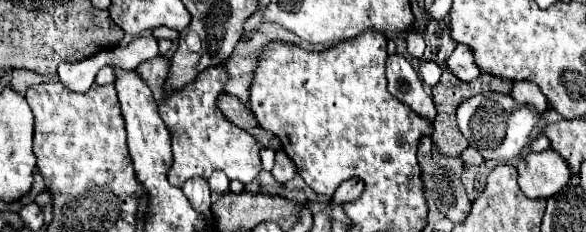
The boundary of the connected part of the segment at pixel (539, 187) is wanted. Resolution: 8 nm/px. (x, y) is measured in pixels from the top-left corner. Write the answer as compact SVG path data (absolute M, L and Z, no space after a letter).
M542 151L542 153L528 153L524 159L524 165L518 169L518 185L528 197L552 197L558 191L562 191L570 177L570 165L560 157L554 155L554 151Z

